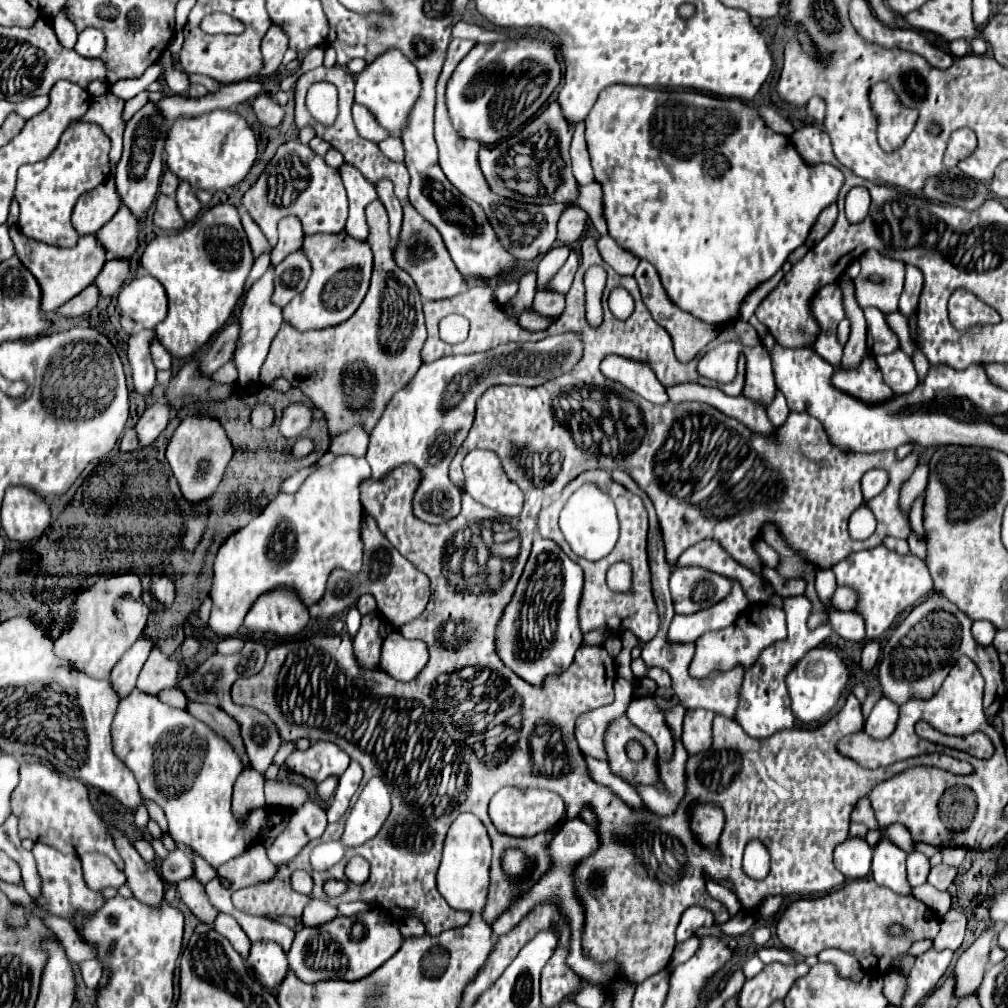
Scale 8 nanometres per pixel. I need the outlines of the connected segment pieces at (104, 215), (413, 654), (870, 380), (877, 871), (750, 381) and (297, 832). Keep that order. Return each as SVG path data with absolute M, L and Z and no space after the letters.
M110 176L100 184L100 188L94 188L92 192L84 192L80 200L76 202L76 208L72 210L72 228L80 236L96 234L120 208L120 196L114 186L114 178Z
M390 632L382 642L380 670L394 680L414 680L428 662L428 648L422 640L408 640L398 632Z
M868 355L858 368L838 368L832 378L832 384L836 384L836 388L840 388L842 392L848 392L850 396L856 396L864 404L880 404L880 400L890 400L894 396L894 392L882 382L880 370L872 355Z
M880 838L874 846L872 878L878 886L886 886L898 894L910 894L910 884L906 880L906 854L888 838Z
M762 344L746 348L746 384L742 396L768 406L776 396L770 354Z
M306 802L304 806L292 810L286 830L266 850L268 858L274 866L292 860L302 850L302 846L322 836L326 824L326 810L318 802Z

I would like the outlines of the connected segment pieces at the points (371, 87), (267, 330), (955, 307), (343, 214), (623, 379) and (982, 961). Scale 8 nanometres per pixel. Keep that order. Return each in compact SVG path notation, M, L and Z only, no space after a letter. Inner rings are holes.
M388 50L378 56L364 72L356 76L356 102L370 108L376 120L390 132L390 136L400 136L408 122L408 112L412 110L420 94L420 78L416 66L404 58L398 50Z
M270 268L258 282L254 282L254 286L248 290L244 304L240 308L240 336L236 340L236 352L232 354L232 362L238 370L238 380L242 386L252 386L258 384L258 374L260 374L260 366L266 360L268 348L276 336L276 332L280 330L282 324L282 310L270 302L272 296L272 280L274 280L274 270Z
M958 288L950 296L948 304L950 322L956 328L968 328L972 324L997 324L1000 322L1000 314L984 304L978 296L970 294L966 288Z
M290 140L278 146L276 154L270 160L270 166L262 170L258 182L242 196L242 206L262 228L272 248L278 240L278 220L282 220L284 216L296 216L302 222L306 236L320 232L342 232L348 218L348 200L340 172L336 168L330 168L324 158L314 154L310 146L304 146L298 140Z
M614 355L602 360L602 374L610 380L616 380L626 388L634 390L642 398L654 404L664 404L656 400L654 392L654 372L640 362L632 362L628 358Z
M988 928L968 950L962 952L962 956L956 962L954 968L954 998L960 1000L964 996L972 996L984 976L984 970L988 966L988 954L990 948L996 946L996 928Z

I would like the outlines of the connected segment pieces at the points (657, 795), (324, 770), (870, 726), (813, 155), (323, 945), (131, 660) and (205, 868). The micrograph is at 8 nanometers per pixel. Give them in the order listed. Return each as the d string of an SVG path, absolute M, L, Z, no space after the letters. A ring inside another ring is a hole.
M674 738L674 754L670 762L662 762L658 760L658 768L660 768L660 782L662 788L658 786L638 786L638 796L642 798L642 802L656 814L668 816L672 814L680 800L684 798L684 766L688 760L688 752L682 746L682 742L678 742L678 738Z
M316 742L306 752L294 750L286 762L284 768L302 774L304 778L310 778L314 784L320 784L328 776L340 776L350 764L350 758L344 750L340 750L336 744L328 742Z
M882 698L874 706L864 730L876 740L884 740L894 732L896 722L898 722L898 704L894 704L888 698Z
M806 126L792 134L792 144L800 152L800 156L806 160L806 164L830 162L836 166L836 156L832 156L830 138L824 130L816 126Z
M372 908L352 918L338 916L324 926L302 926L296 932L292 948L288 952L288 964L290 970L304 982L358 980L392 958L400 944L402 936L398 930L398 922L394 918L386 918L382 908Z
M140 636L134 646L120 658L120 662L114 666L112 674L110 674L110 684L114 688L114 692L118 694L118 698L128 696L128 692L132 692L132 688L136 686L136 678L152 650L152 640Z
M196 858L196 866L198 866L198 868L196 868L196 878L202 880L202 884L206 884L208 880L212 880L212 876L216 876L216 870L214 870L208 862L204 862L204 860L200 862L200 860ZM200 866L202 866L202 868L200 868Z

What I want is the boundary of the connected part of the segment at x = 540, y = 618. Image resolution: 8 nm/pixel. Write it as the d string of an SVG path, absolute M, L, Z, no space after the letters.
M534 538L534 546L530 552L530 558L526 562L526 568L516 584L516 590L512 594L512 600L504 608L498 624L496 624L496 652L500 660L522 680L526 680L532 686L542 688L544 680L552 674L562 674L574 660L574 652L582 644L582 634L578 626L578 602L582 594L584 574L582 568L576 566L552 540L546 538Z

